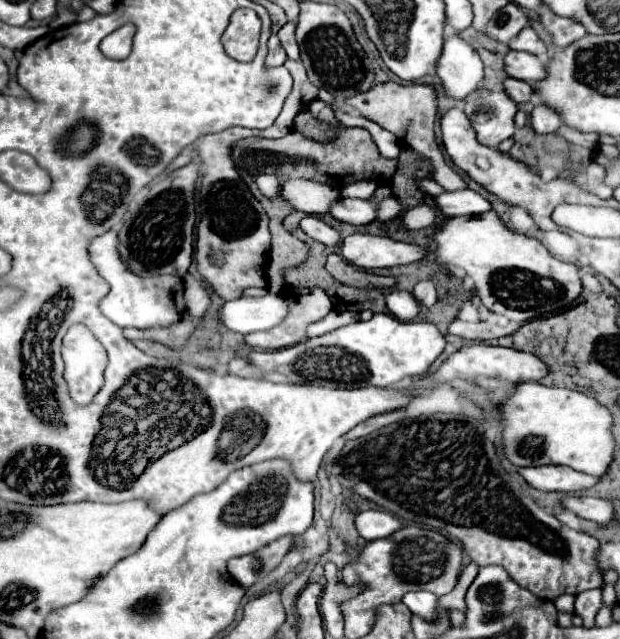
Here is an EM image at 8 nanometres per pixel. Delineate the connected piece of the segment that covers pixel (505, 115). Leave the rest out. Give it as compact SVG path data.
M502 88L468 100L464 112L478 134L478 142L484 146L496 148L516 132L514 116L518 112L518 104Z

